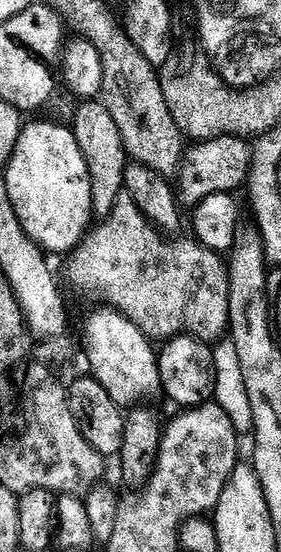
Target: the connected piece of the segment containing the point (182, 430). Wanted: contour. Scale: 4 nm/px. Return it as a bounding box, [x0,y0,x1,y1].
[145,402,237,521]

